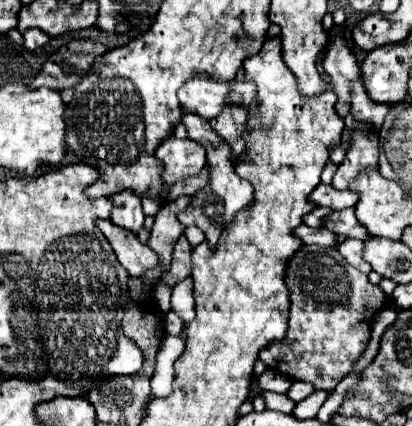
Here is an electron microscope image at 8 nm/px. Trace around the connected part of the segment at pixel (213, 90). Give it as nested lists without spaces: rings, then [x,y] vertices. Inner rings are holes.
[[[197,75],[179,89],[179,101],[185,109],[191,109],[205,119],[213,119],[227,103],[227,87],[207,75]]]

